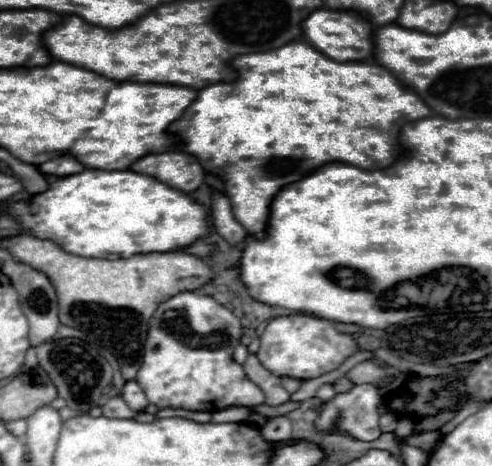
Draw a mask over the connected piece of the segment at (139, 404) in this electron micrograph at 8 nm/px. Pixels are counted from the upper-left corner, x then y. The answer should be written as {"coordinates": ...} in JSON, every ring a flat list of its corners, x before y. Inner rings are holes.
{"coordinates":[[128,381,128,383,124,385,122,399,124,399,124,401,128,403,128,407,132,407,132,411,136,411,136,413,146,411,146,407,148,407,148,399,146,399,142,387,140,387,136,381]]}

